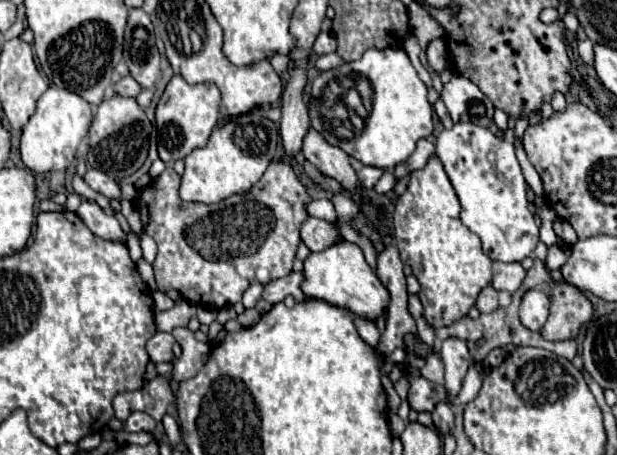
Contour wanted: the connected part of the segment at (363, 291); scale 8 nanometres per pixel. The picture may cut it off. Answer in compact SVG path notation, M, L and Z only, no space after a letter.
M345 239L327 247L325 251L311 253L305 259L305 271L303 273L305 273L305 281L303 281L301 289L307 297L321 299L321 301L327 301L331 305L343 307L361 319L375 321L389 307L391 297L389 297L387 287L379 281L379 277L367 265L361 247L355 243L349 243Z

